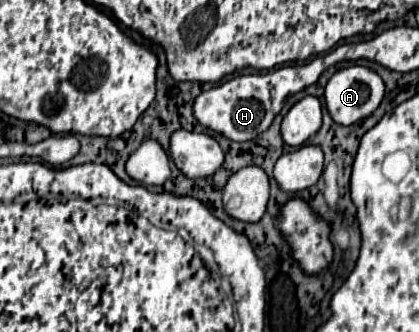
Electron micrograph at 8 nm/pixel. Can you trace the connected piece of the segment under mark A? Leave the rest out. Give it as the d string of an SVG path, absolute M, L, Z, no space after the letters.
M351 65L345 69L339 69L327 83L325 87L325 105L333 117L335 123L339 125L351 125L357 123L359 119L369 117L381 103L385 93L383 79L369 67L363 65Z

